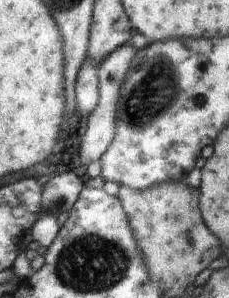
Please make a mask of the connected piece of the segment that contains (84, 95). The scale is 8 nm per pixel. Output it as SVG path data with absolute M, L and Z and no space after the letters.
M87 58L78 72L75 85L77 112L82 117L89 117L96 109L99 100L99 81L97 78L98 65L94 65Z

